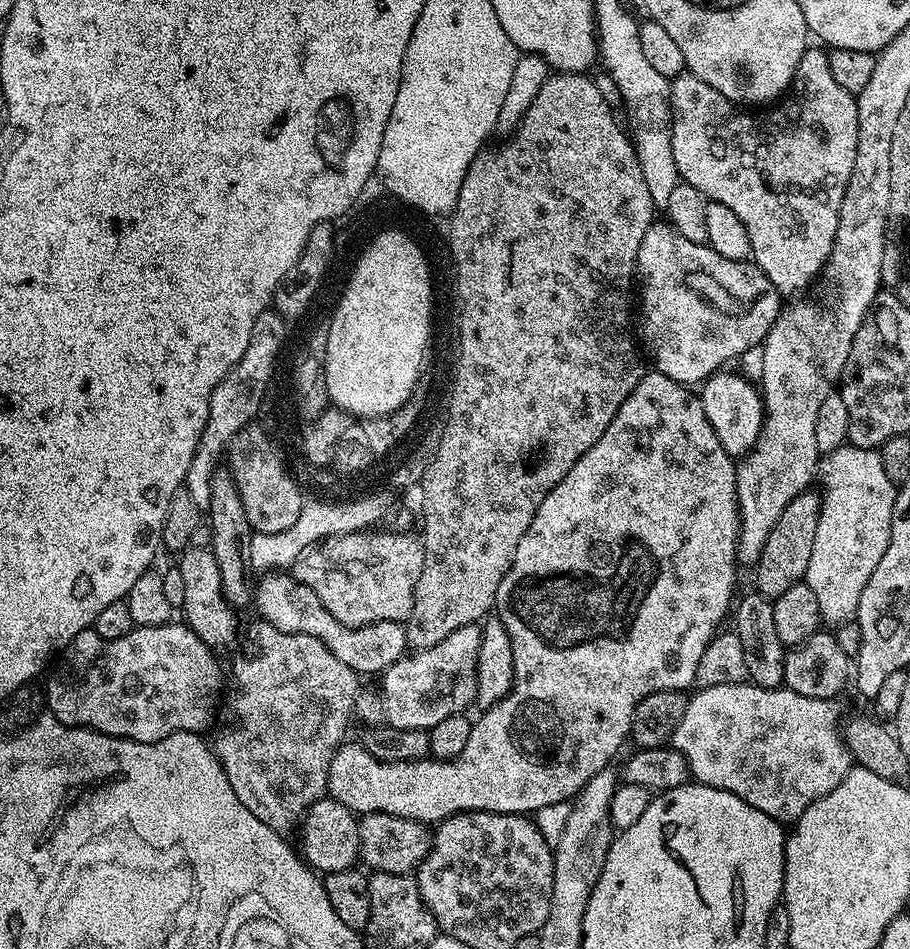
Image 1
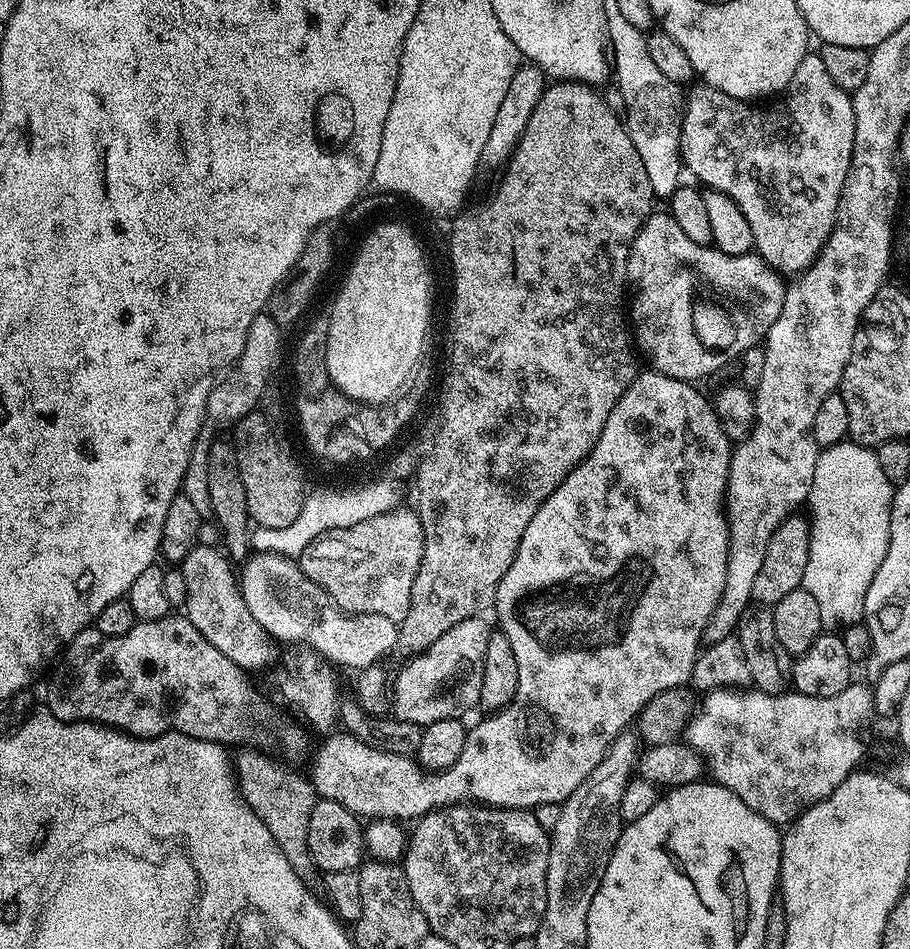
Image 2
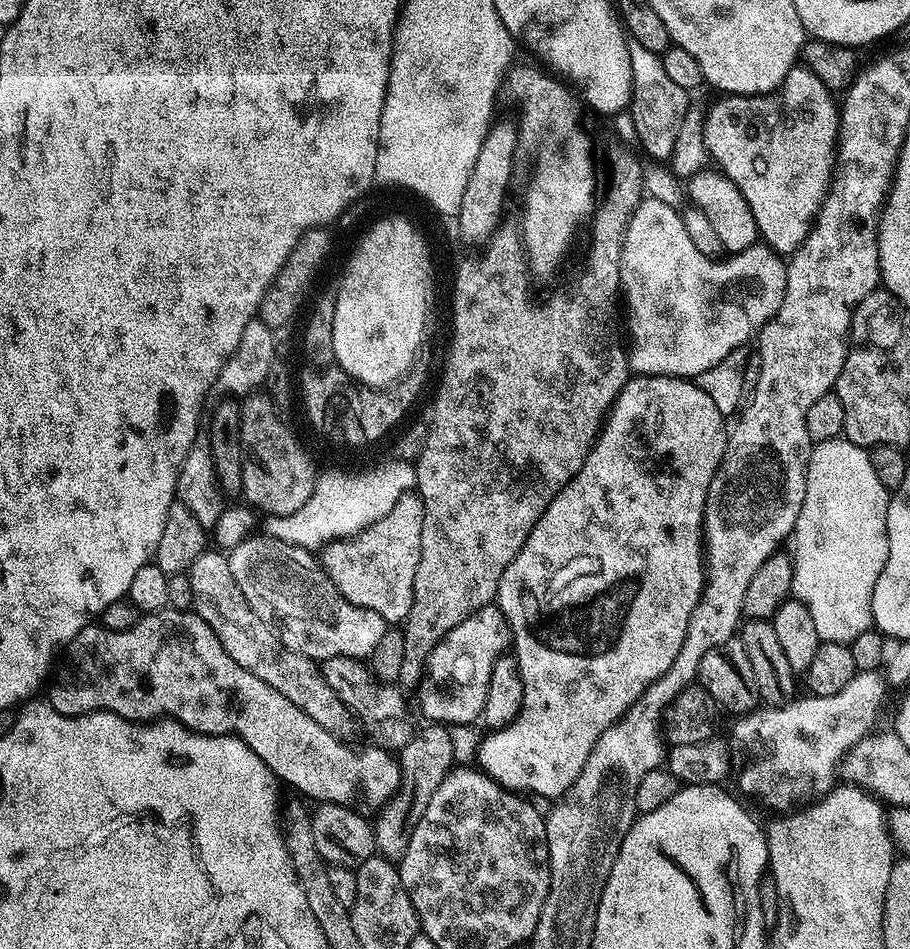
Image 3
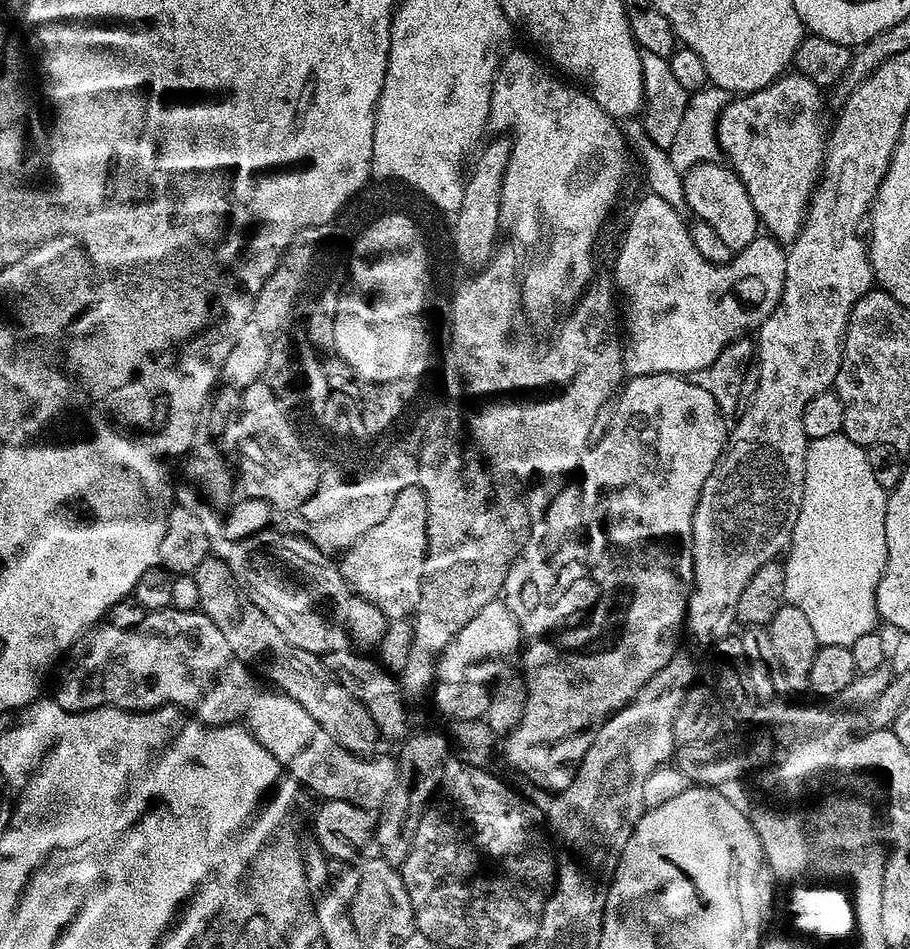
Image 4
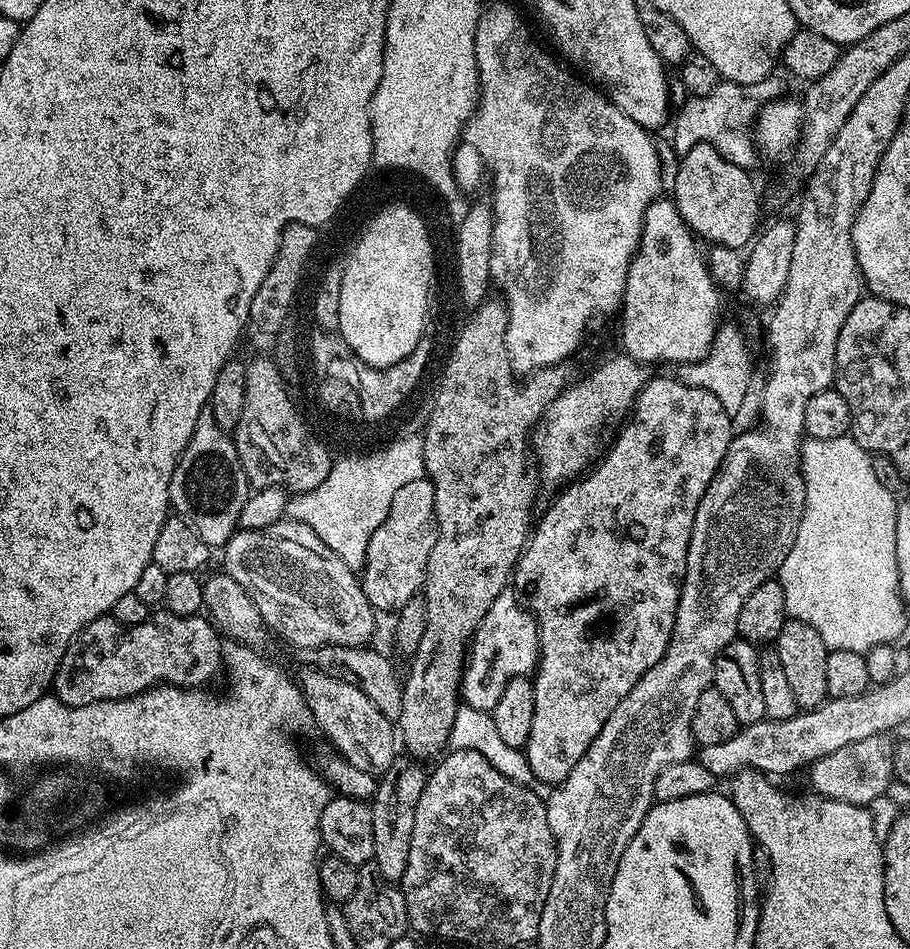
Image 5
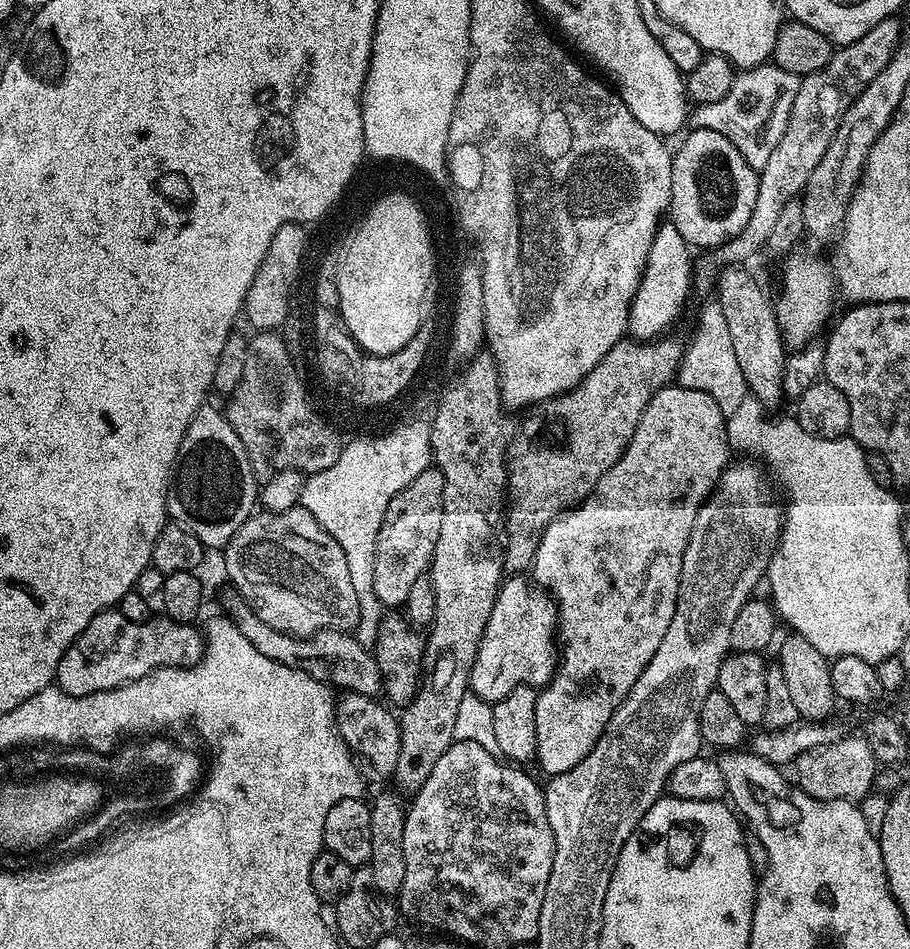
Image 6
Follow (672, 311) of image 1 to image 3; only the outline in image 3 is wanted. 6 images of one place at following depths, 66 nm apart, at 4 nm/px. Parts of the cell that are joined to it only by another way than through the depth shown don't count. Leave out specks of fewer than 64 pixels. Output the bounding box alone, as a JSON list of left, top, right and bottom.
[620,196,788,378]

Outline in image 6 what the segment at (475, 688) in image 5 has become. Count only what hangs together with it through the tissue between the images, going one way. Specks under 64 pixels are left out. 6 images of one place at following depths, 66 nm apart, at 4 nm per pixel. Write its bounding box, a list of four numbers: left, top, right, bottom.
[470,574,558,705]

